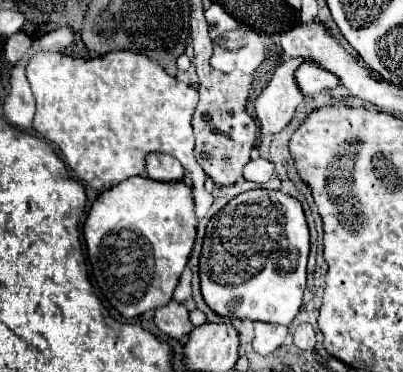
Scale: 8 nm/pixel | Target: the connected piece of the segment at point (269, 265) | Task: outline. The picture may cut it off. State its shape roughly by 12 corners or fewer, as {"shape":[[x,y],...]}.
{"shape":[[250,190],[218,210],[200,292],[222,318],[290,326],[306,290],[302,206]]}

